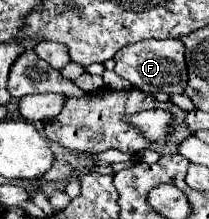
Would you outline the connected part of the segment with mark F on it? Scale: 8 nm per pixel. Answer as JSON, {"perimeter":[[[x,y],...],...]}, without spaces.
{"perimeter":[[[149,39],[133,45],[125,45],[121,51],[115,53],[115,73],[127,79],[135,89],[147,93],[183,93],[187,79],[185,79],[185,55],[183,43],[179,39]]]}

